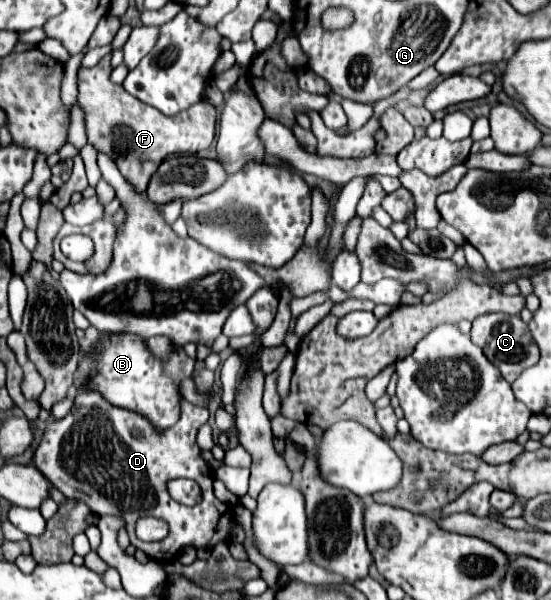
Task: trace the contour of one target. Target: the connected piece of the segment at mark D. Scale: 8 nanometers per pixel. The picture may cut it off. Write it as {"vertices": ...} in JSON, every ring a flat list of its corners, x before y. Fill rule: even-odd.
{"vertices":[[81,386,75,392,75,408,71,412,55,422,49,422,43,436,41,444,37,446,33,454,33,464,35,468,51,482,55,484,67,498,77,498,83,500,95,514,105,516,121,516,127,522,127,532,131,538,131,544,135,548,141,548,151,560,155,562,169,562,181,554,183,548,195,546,195,548,213,548,217,542,227,540,231,536,231,506,219,502,213,494,213,468,203,460,201,448,197,446,197,430,203,426,209,418,209,410,195,406,181,398,181,416,177,424,157,430,145,416,135,414,133,410,111,406,97,390,90,390],[137,426,141,430,141,438,131,438,131,428],[175,478,193,478,199,482,203,490,203,500,195,506,183,506,177,504,169,492,167,492,167,482],[143,516,153,516,161,518,169,524,169,534,159,540,159,542,143,542,135,536,135,522]]}

